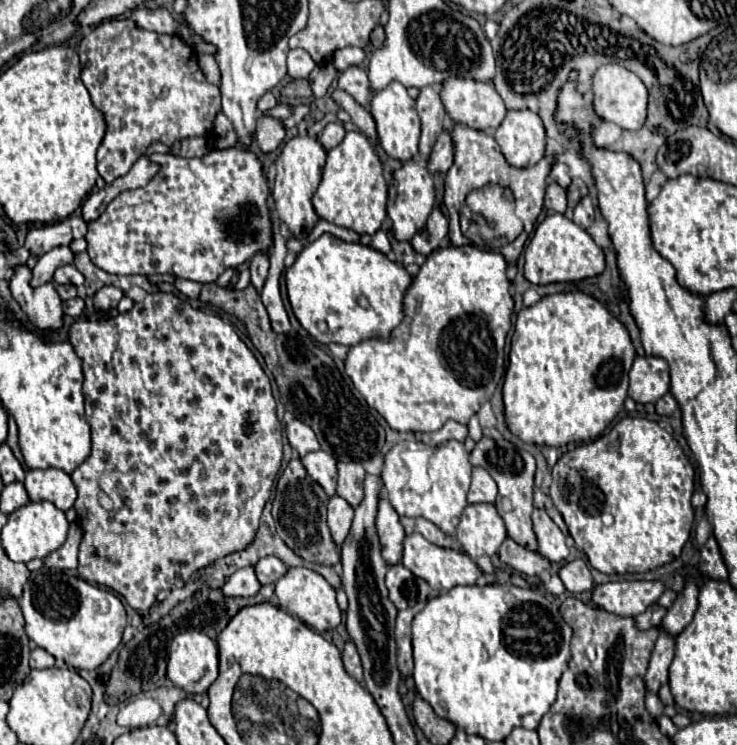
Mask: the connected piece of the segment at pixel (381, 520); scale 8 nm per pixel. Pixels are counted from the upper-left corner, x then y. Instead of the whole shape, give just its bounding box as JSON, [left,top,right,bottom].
[377,494,405,564]

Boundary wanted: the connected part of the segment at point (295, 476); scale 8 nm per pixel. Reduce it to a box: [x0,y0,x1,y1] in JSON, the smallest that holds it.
[273,458,339,566]

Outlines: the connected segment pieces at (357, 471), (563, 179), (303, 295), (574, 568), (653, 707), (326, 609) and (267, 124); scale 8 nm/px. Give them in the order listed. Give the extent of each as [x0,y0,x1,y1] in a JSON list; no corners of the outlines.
[[337,462,365,508],[551,162,571,188],[285,234,411,346],[559,558,595,594],[647,690,663,718],[275,566,341,632],[255,116,285,152]]

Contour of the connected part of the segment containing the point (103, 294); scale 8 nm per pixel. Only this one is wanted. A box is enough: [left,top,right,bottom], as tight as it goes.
[95,286,123,310]

